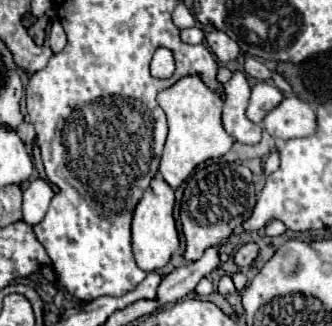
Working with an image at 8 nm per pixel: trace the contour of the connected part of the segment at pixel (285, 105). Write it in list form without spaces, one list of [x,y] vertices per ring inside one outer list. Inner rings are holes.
[[[286,96],[274,110],[264,116],[262,126],[272,138],[302,138],[316,130],[316,114],[312,106],[308,106],[298,96]]]

